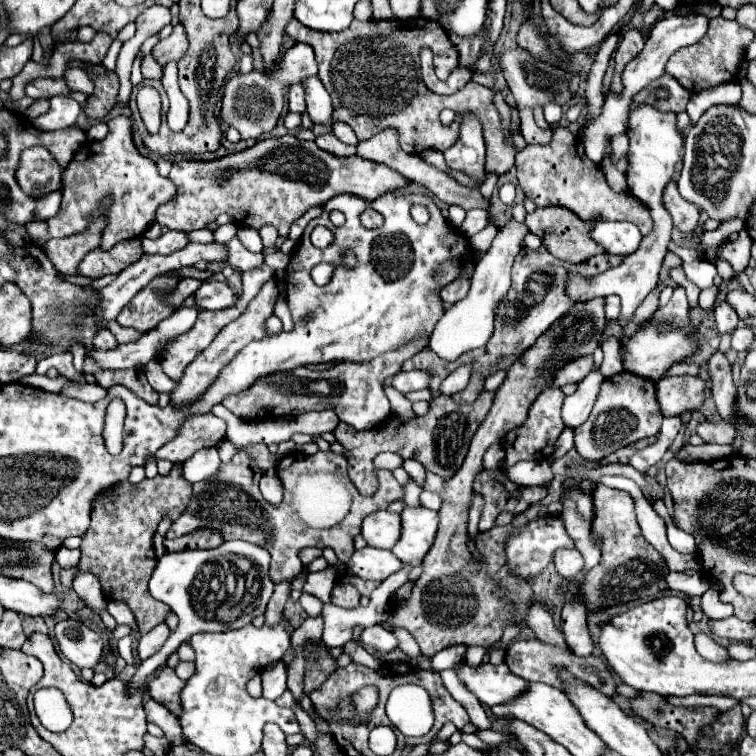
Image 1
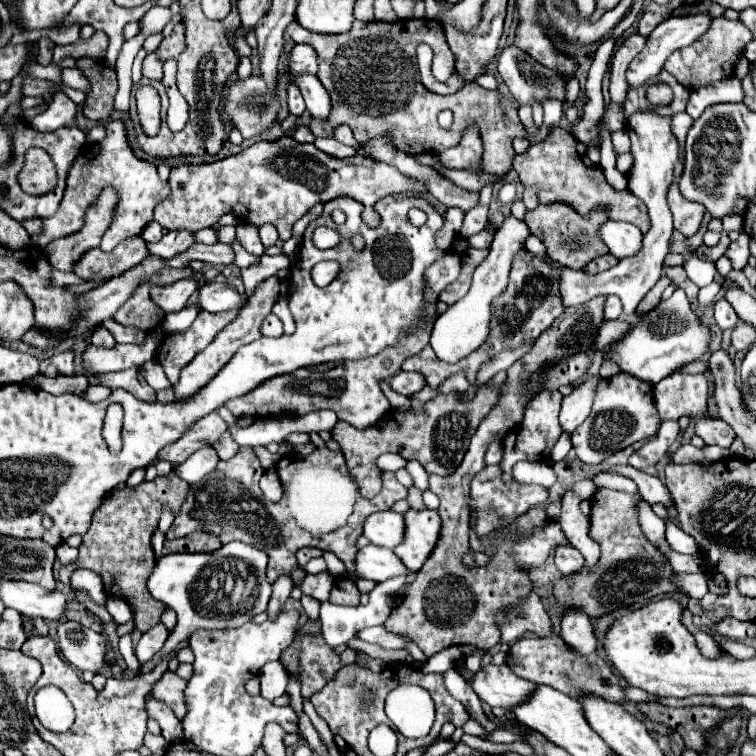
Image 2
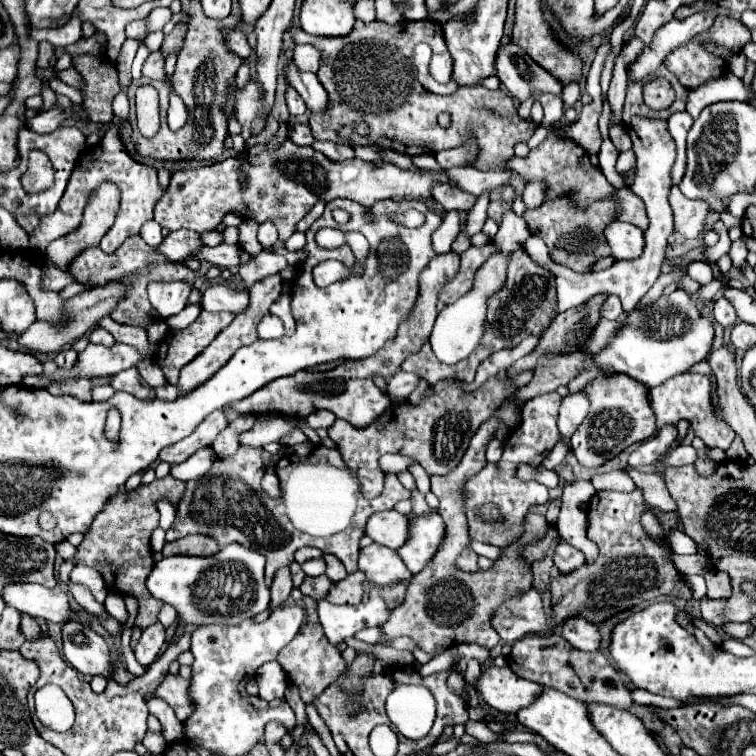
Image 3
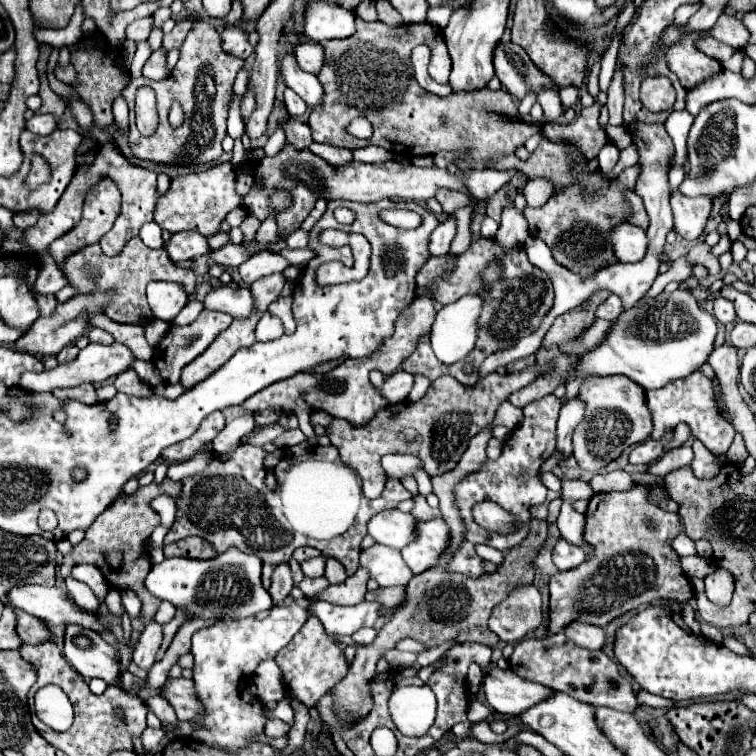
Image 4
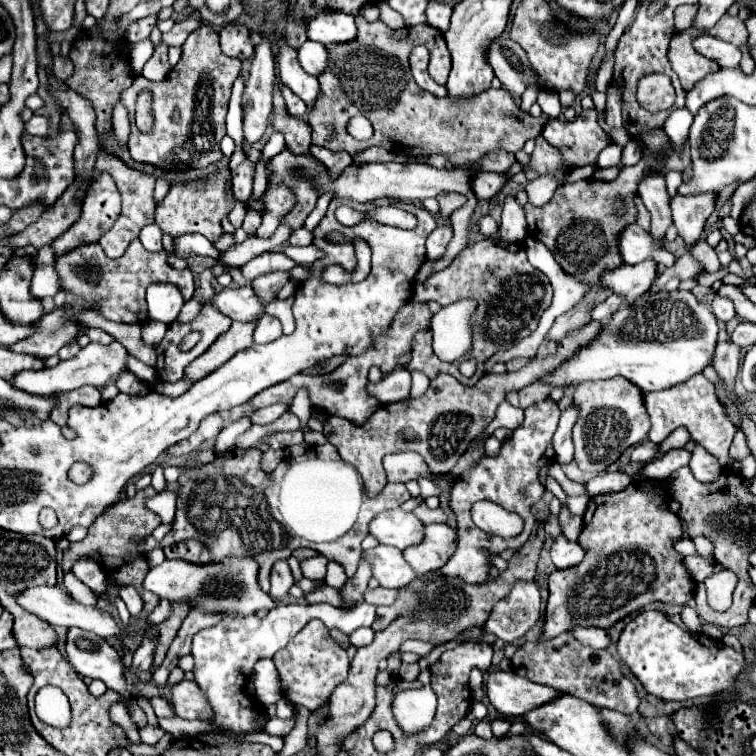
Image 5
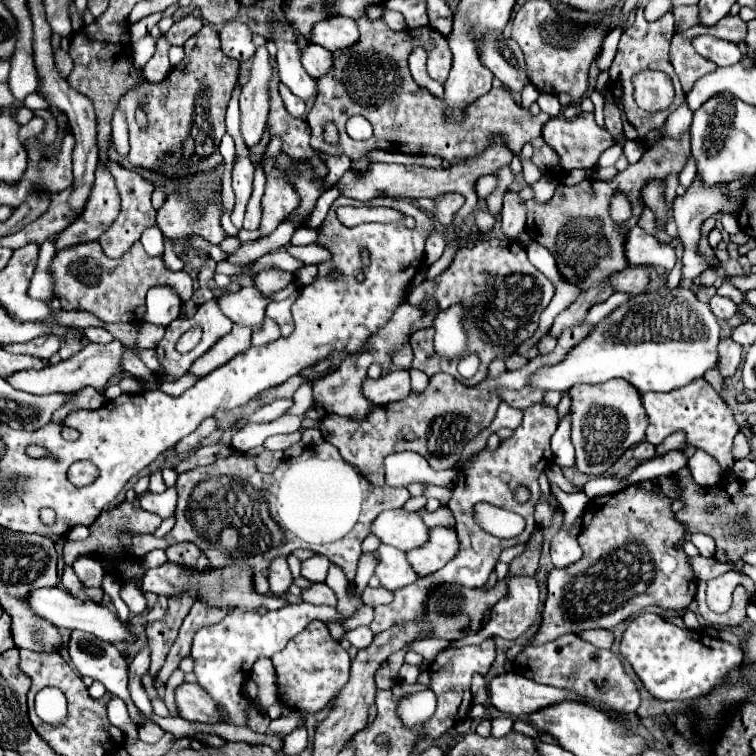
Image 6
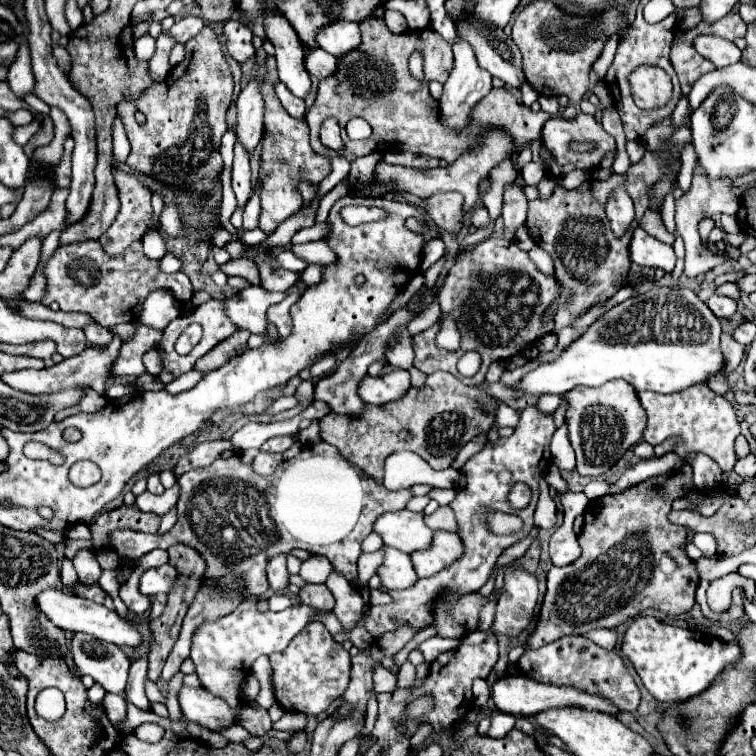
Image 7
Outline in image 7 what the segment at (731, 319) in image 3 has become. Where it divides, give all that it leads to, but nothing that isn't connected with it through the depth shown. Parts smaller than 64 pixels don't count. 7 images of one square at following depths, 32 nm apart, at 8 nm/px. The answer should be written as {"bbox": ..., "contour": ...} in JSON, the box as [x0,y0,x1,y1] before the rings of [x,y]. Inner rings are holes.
{"bbox":[706,294,736,318],"contour":[[[712,294],[706,304],[708,304],[708,308],[710,308],[718,318],[732,318],[734,312],[736,312],[736,302],[734,302],[732,298],[726,298],[726,296]]]}

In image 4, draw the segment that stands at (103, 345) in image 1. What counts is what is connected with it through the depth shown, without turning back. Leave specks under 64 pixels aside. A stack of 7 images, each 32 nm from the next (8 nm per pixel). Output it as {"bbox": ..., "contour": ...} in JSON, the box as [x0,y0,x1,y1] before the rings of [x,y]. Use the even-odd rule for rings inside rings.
{"bbox":[88,328,114,344],"contour":[[[92,328],[92,330],[88,332],[88,338],[90,338],[90,342],[96,342],[96,344],[114,344],[112,334],[108,334],[108,332],[102,330],[102,328]]]}

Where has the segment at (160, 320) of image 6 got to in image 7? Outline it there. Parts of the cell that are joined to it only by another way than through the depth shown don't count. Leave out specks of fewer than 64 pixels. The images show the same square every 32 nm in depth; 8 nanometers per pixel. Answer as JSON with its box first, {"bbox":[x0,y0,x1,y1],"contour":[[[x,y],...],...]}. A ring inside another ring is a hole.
{"bbox":[138,290,180,330],"contour":[[[156,290],[150,292],[146,302],[144,302],[144,310],[138,318],[138,322],[164,330],[174,318],[178,318],[180,312],[180,302],[172,296],[172,292],[164,292],[164,290]]]}

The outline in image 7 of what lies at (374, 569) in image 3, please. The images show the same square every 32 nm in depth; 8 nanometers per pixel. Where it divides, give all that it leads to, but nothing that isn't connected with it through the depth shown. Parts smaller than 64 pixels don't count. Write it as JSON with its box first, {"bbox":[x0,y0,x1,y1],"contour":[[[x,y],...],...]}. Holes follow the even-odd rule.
{"bbox":[376,546,418,590],"contour":[[[382,546],[382,552],[384,552],[384,562],[376,572],[380,576],[382,586],[388,590],[410,588],[418,580],[418,576],[412,568],[408,554],[396,548],[388,548],[388,546]]]}

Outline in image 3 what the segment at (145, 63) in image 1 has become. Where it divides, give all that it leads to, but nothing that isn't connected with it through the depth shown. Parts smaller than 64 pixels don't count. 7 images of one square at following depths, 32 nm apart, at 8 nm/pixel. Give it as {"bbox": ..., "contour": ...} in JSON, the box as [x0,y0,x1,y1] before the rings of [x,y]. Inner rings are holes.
{"bbox":[142,52,164,80],"contour":[[[152,52],[142,68],[142,76],[152,78],[152,80],[164,80],[164,58],[160,52]]]}

